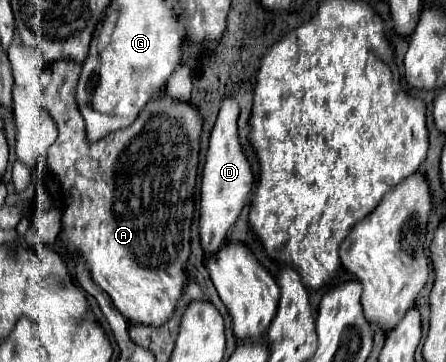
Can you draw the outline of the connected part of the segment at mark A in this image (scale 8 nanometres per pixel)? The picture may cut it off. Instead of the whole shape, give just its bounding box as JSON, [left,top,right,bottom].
[39,60,201,328]

